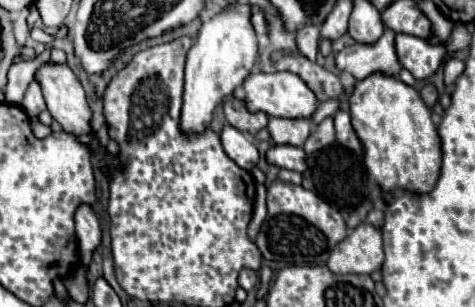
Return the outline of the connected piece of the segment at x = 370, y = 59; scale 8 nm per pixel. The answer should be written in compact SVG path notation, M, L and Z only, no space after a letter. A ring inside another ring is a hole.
M385 29L381 39L373 45L355 43L335 53L335 65L339 71L351 73L357 81L371 75L371 71L383 71L383 75L391 73L399 77L401 63L395 53L393 39L395 39L395 31Z

